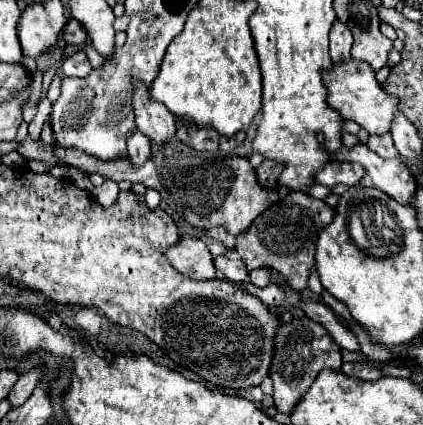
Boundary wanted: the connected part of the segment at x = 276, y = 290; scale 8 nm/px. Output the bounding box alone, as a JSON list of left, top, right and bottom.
[243,281,285,307]

